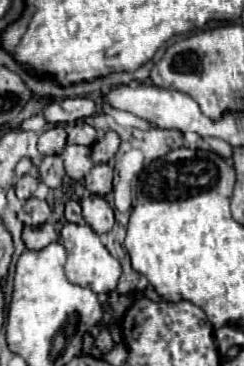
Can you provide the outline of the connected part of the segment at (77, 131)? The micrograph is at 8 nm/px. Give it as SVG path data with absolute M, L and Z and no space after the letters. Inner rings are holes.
M77 121L73 127L69 127L69 143L91 147L97 139L99 139L99 133L85 121Z

